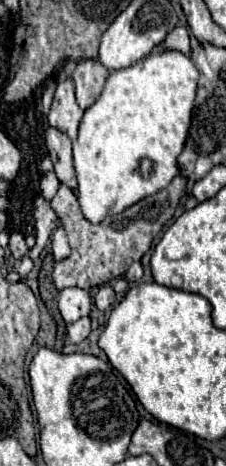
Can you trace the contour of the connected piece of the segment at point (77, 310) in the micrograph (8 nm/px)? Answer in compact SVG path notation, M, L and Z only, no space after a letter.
M70 287L70 289L60 291L58 309L60 309L60 315L64 317L66 323L74 323L80 317L86 317L90 313L92 301L90 301L90 295L84 289Z

